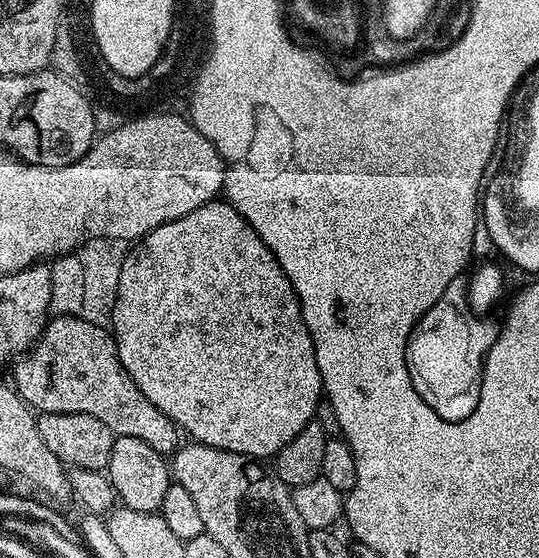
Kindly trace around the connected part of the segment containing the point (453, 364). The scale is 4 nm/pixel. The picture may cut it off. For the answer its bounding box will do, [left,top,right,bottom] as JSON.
[404,266,464,426]

